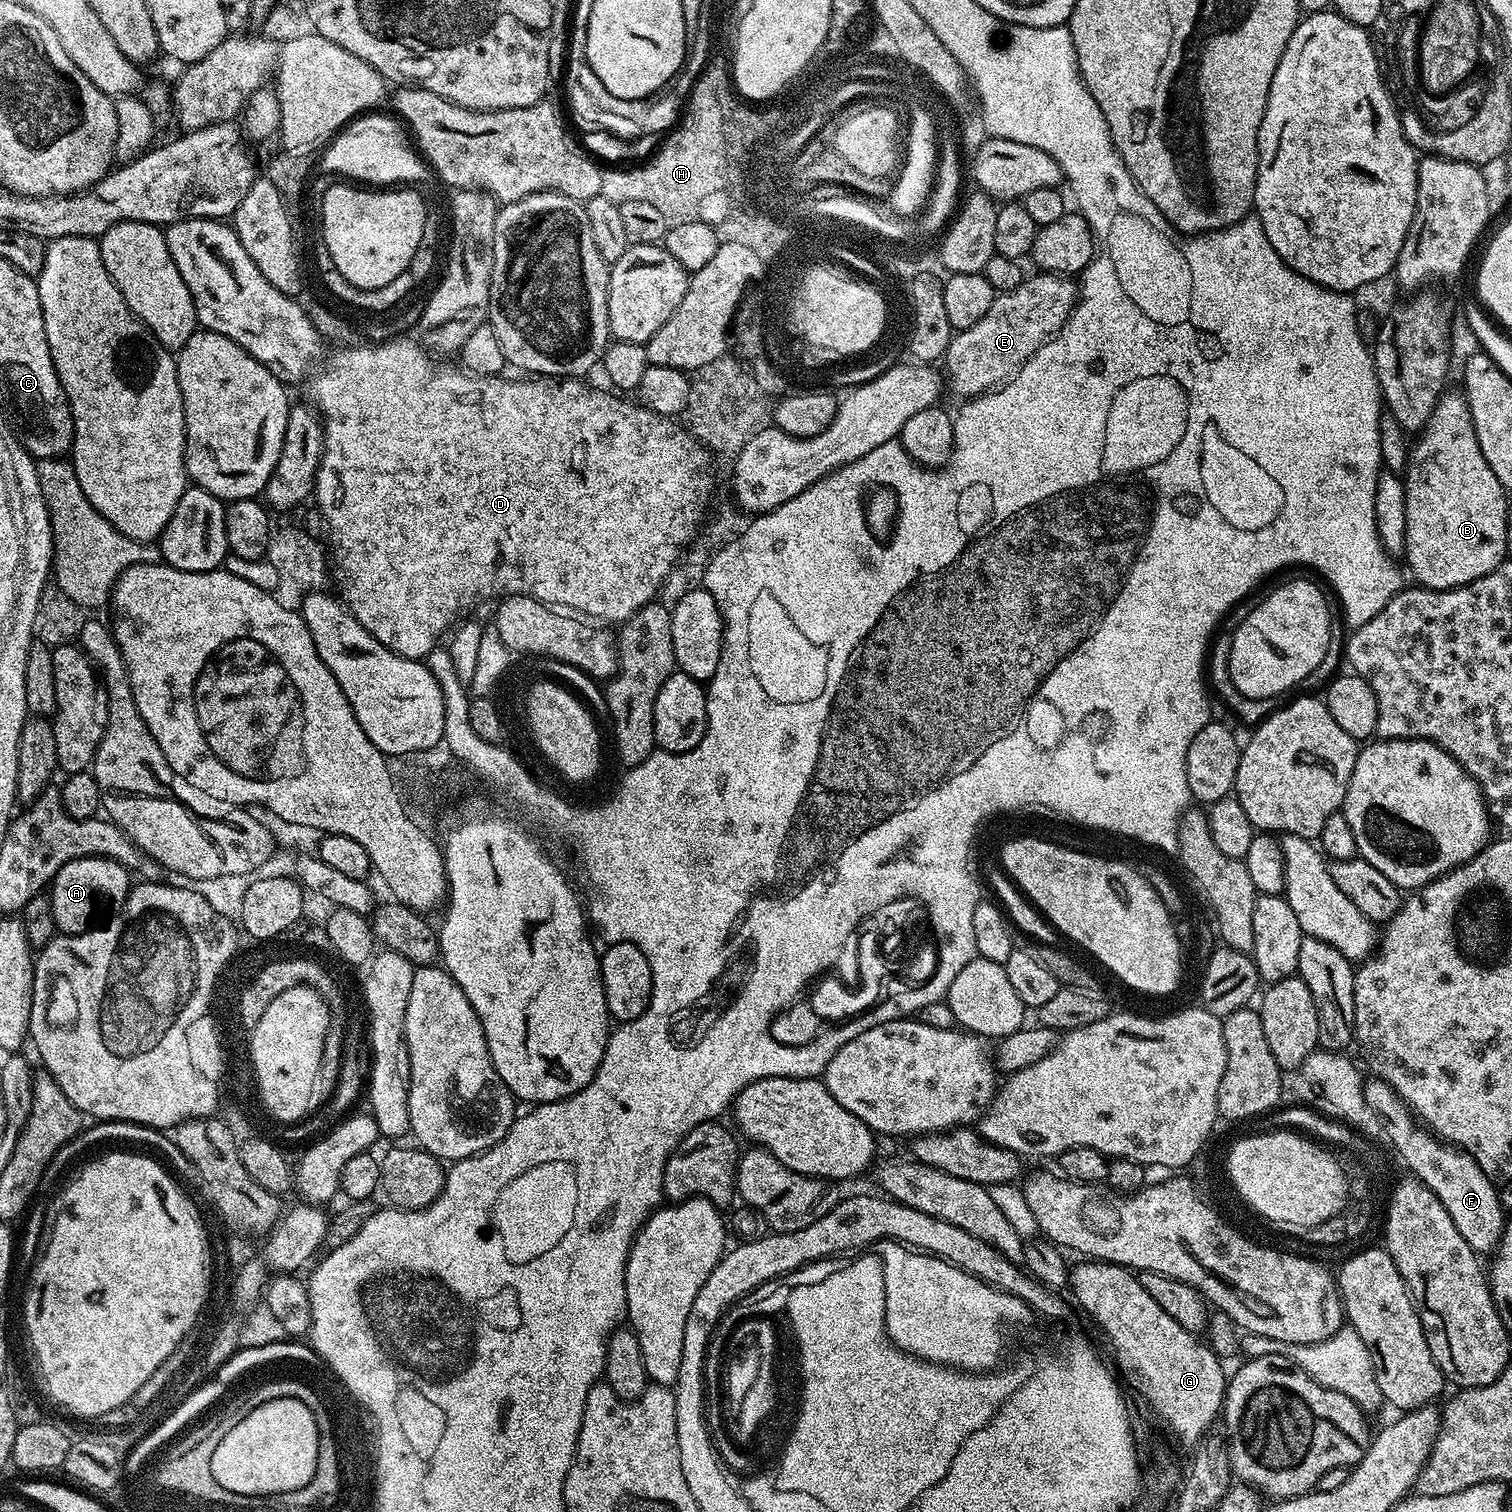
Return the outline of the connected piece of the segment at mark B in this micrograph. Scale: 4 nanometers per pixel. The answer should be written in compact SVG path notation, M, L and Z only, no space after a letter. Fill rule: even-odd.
M1445 391L1434 406L1434 414L1430 414L1430 422L1415 437L1408 453L1408 467L1402 473L1404 493L1406 494L1406 546L1403 559L1408 560L1408 568L1417 585L1425 588L1461 588L1463 584L1474 582L1486 574L1490 574L1499 564L1503 564L1508 552L1508 500L1509 493L1504 491L1502 482L1498 482L1494 470L1490 470L1486 458L1482 458L1482 450L1478 446L1478 434L1474 434L1474 418L1470 418L1470 406L1466 402L1463 391Z

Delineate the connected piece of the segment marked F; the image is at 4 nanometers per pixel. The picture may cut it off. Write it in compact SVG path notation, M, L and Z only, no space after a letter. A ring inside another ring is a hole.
M1379 1078L1365 1079L1365 1102L1369 1113L1384 1123L1384 1132L1392 1139L1398 1155L1404 1159L1415 1179L1422 1181L1430 1191L1446 1206L1446 1214L1450 1214L1454 1226L1458 1226L1458 1234L1466 1238L1466 1242L1478 1254L1492 1254L1497 1251L1500 1236L1504 1233L1506 1213L1500 1204L1500 1193L1493 1177L1488 1176L1478 1166L1478 1162L1469 1152L1454 1144L1441 1142L1433 1136L1423 1124L1419 1123L1411 1108L1404 1099Z

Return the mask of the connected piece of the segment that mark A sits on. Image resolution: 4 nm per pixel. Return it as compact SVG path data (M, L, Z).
M83 856L77 860L66 862L58 870L51 882L52 921L56 923L57 933L76 936L79 932L87 932L93 927L96 911L112 904L113 909L121 908L130 891L128 884L129 869L117 860L109 860L103 856Z

